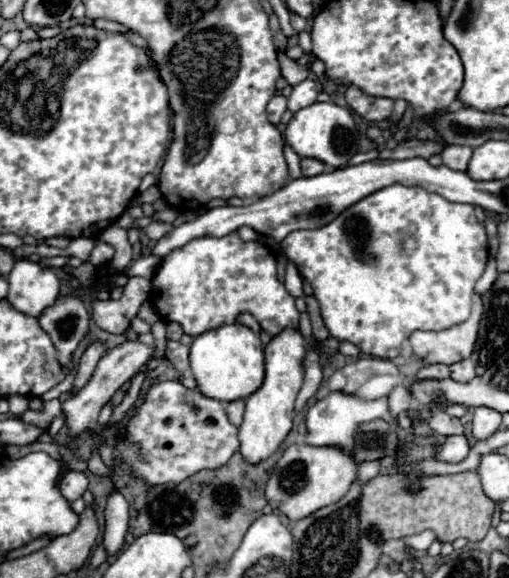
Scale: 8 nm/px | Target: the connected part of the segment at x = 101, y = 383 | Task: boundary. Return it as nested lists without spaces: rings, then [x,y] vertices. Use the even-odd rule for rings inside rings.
[[[125,340],[123,344],[115,346],[113,350],[109,350],[97,364],[97,370],[93,374],[93,378],[89,380],[89,384],[71,400],[63,402],[63,414],[65,414],[65,426],[67,426],[67,434],[71,438],[83,434],[89,428],[95,428],[97,424],[97,416],[101,412],[101,408],[113,398],[113,394],[125,384],[129,382],[155,354],[155,346],[147,346],[139,340]]]

